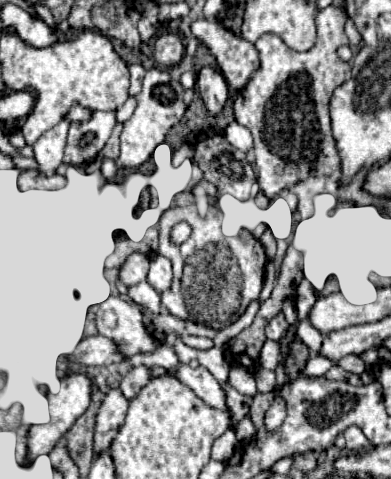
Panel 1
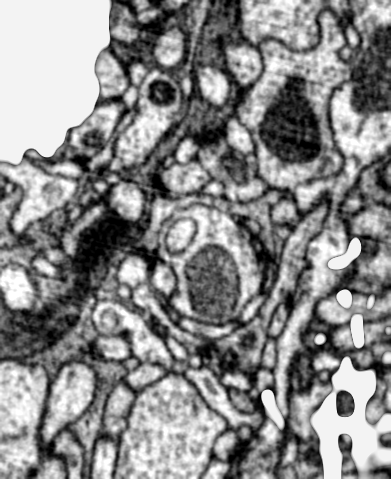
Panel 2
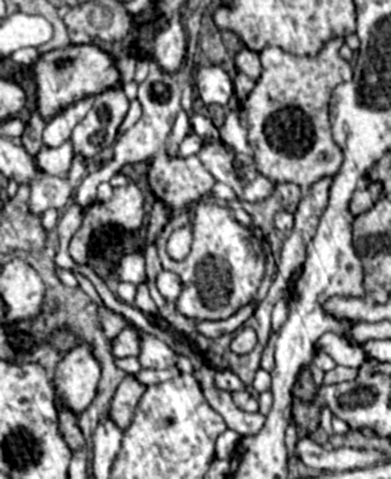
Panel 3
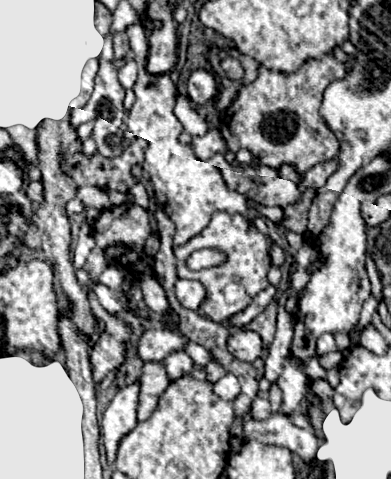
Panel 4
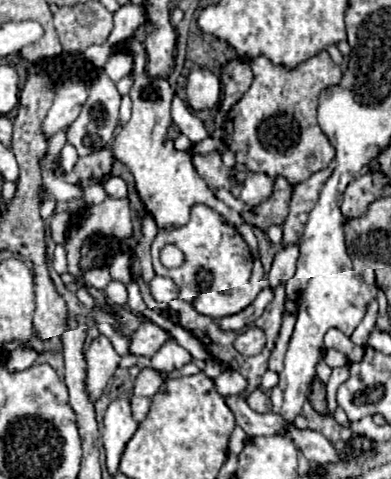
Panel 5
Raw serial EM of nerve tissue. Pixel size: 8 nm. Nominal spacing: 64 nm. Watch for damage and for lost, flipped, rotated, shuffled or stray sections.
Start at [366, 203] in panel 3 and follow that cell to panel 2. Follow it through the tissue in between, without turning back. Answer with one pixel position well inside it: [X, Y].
[353, 205]

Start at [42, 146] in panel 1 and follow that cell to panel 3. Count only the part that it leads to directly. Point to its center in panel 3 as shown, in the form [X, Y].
[58, 131]

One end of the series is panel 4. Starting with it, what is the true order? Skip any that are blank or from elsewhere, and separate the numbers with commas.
4, 5, 3, 2, 1

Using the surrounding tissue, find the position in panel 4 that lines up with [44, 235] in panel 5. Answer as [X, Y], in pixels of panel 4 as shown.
[63, 236]

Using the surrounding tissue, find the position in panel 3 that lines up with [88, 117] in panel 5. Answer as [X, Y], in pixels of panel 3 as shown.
[98, 115]

